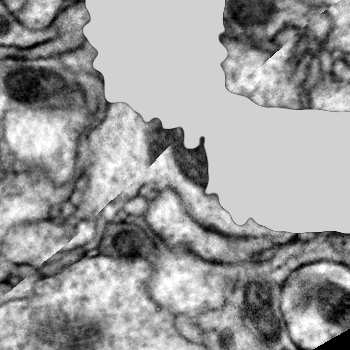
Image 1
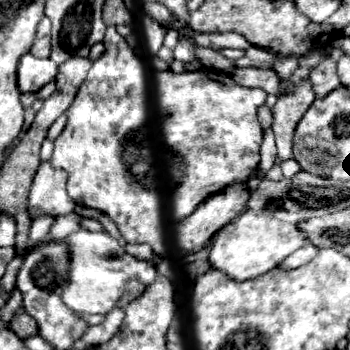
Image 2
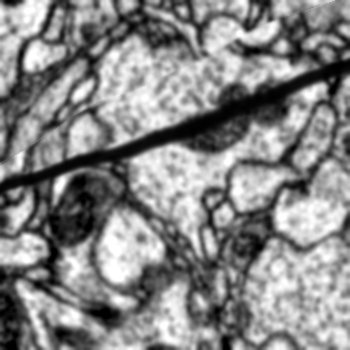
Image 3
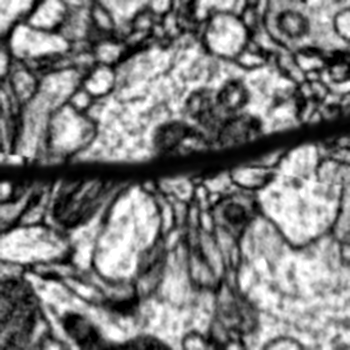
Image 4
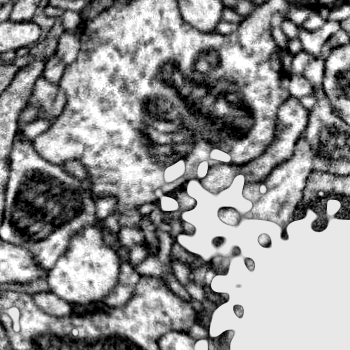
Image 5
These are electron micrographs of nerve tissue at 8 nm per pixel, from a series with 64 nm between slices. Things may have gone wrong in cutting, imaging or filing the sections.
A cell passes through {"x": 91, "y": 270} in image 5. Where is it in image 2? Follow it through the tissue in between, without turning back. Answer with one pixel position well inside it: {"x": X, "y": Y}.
{"x": 100, "y": 267}

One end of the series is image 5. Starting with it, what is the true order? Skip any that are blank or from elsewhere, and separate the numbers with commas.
5, 4, 3, 1, 2

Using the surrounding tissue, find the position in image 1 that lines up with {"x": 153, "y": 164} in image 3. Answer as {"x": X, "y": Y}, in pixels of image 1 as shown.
{"x": 123, "y": 143}

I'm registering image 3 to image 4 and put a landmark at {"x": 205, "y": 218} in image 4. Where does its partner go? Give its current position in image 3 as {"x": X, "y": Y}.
{"x": 211, "y": 258}

